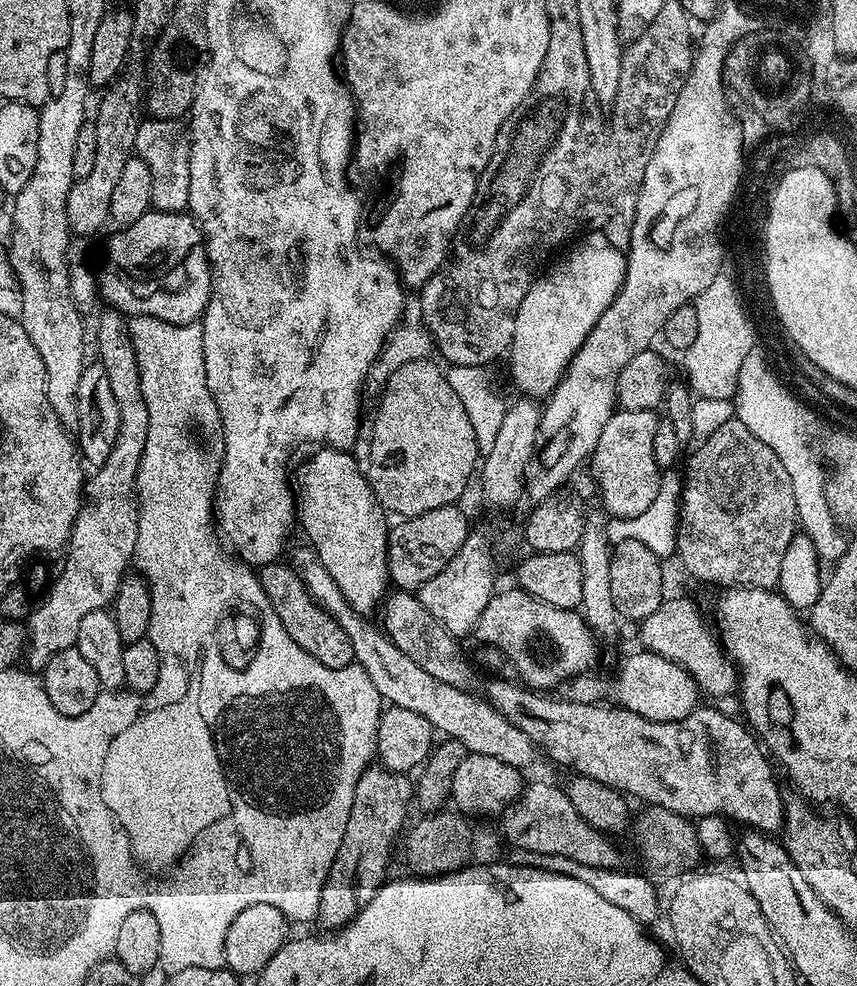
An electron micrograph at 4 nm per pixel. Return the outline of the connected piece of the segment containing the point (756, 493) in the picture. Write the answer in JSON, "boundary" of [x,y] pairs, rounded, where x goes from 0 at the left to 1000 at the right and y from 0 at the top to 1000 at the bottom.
{"boundary":[[[851,424],[846,430],[840,430],[826,443],[821,446],[821,451],[813,456],[807,462],[807,468],[803,471],[803,483],[797,484],[796,487],[796,506],[793,509],[793,526],[789,533],[789,564],[793,572],[809,584],[812,588],[823,588],[826,592],[845,592],[840,594],[853,594],[855,596],[895,596],[897,598],[904,597],[910,590],[910,583],[912,582],[912,565],[917,563],[917,554],[922,554],[922,550],[931,542],[931,528],[929,525],[929,510],[926,509],[926,493],[922,493],[922,481],[917,481],[917,473],[912,473],[912,465],[908,465],[908,460],[903,460],[903,456],[898,456],[898,452],[894,452],[894,448],[889,448],[889,444],[884,444],[880,440],[875,440],[875,436],[870,436],[870,432],[865,426]]]}

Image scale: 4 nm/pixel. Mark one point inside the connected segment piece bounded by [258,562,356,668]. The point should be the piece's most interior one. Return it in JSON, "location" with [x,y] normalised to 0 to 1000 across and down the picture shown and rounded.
{"location":[357,630]}

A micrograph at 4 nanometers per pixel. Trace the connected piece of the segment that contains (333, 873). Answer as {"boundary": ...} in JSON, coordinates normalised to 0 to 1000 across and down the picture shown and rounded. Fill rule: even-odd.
{"boundary":[[[432,777],[422,789],[418,789],[408,830],[404,830],[404,846],[399,846],[399,858],[394,858],[394,866],[385,878],[385,886],[376,899],[376,911],[371,915],[369,933],[378,940],[375,942],[403,941],[450,896],[457,859],[461,856],[463,859],[477,835],[476,814],[480,816],[483,811],[483,795],[476,790],[473,784],[457,783],[447,777]]]}

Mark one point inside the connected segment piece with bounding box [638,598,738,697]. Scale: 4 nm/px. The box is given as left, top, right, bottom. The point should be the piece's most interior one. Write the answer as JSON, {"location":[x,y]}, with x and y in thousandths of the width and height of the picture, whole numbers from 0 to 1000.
{"location":[790,640]}

